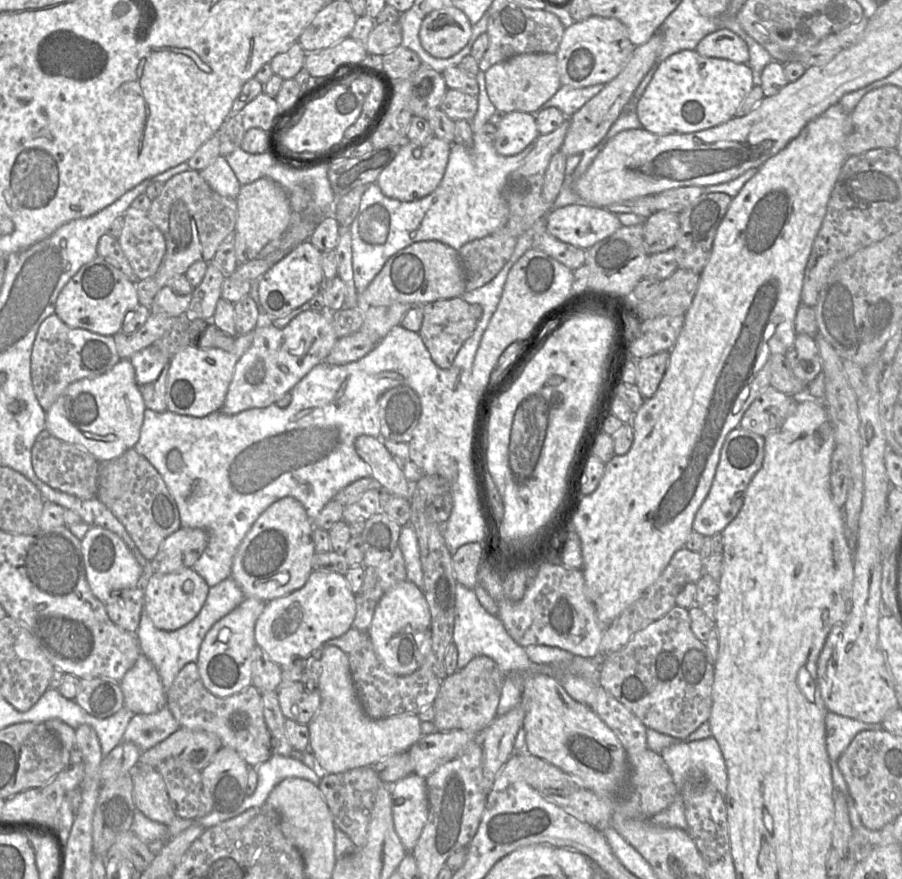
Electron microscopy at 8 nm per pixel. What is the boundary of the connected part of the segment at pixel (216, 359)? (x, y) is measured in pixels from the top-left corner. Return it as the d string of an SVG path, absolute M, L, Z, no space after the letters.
M253 332L237 335L233 351L220 348L182 347L170 361L166 382L167 410L181 415L204 417L223 406L235 365L253 341Z

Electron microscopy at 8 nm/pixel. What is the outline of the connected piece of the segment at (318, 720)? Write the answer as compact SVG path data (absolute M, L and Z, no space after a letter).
M327 646L322 652L317 690L320 693L320 706L307 724L309 750L327 773L373 767L389 756L408 751L422 736L417 715L400 714L375 720L365 714L353 685L349 654L337 646Z

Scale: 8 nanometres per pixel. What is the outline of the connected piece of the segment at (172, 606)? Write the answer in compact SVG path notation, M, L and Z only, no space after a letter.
M192 568L167 573L154 573L144 587L144 611L154 626L164 631L175 631L192 621L203 607L209 592L206 581Z

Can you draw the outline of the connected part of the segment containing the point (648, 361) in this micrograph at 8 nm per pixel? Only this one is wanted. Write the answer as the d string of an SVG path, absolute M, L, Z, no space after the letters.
M669 351L643 357L636 361L636 383L644 399L651 398L657 391L665 374L670 358Z

